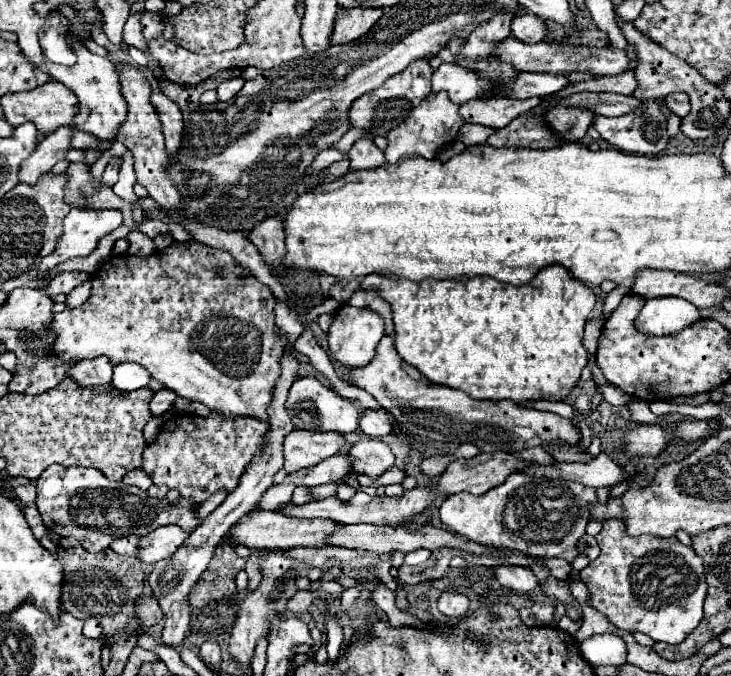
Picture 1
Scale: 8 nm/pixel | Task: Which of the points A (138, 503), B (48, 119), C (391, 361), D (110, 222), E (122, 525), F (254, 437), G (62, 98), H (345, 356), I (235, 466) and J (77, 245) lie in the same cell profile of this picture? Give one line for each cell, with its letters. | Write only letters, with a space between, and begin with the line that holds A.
A E
B G
C
D J
F I
H

